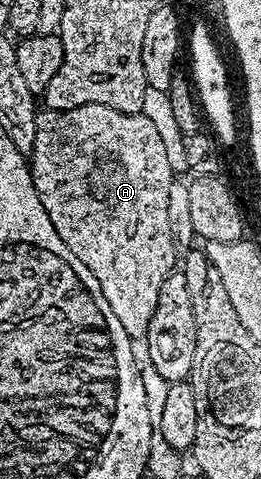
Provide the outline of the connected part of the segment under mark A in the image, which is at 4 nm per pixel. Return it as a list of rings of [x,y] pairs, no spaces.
[[[80,105],[76,109],[67,111],[52,111],[49,109],[39,110],[36,117],[36,141],[32,153],[28,157],[30,165],[30,176],[36,185],[36,193],[40,197],[40,205],[44,205],[44,213],[56,225],[56,233],[60,233],[60,241],[92,269],[92,277],[100,281],[100,290],[104,292],[104,297],[108,305],[112,305],[112,313],[116,313],[116,318],[120,320],[120,325],[124,325],[124,333],[128,333],[131,340],[138,341],[145,336],[148,329],[148,321],[152,321],[152,313],[156,309],[156,297],[160,297],[160,285],[175,270],[174,253],[176,246],[172,239],[171,227],[168,226],[168,189],[176,180],[174,171],[168,165],[168,156],[164,149],[164,144],[160,142],[160,137],[156,134],[156,128],[148,117],[133,115],[132,113],[120,113],[116,109],[108,109],[108,105]]]

